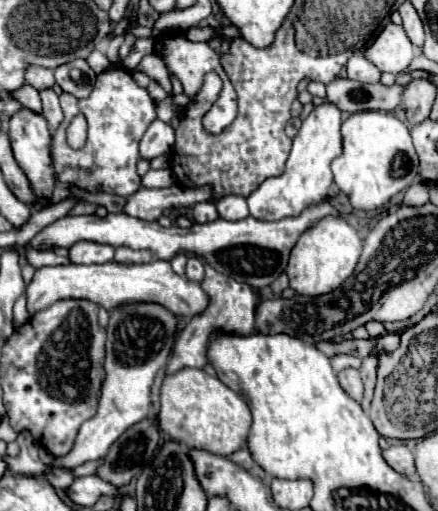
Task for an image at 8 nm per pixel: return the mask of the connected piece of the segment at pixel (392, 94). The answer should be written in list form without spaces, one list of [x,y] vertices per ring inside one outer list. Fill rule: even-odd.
[[[335,78],[327,84],[327,100],[351,114],[363,110],[393,110],[401,102],[401,92],[403,88],[397,84],[363,84],[349,78]]]

